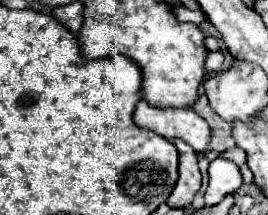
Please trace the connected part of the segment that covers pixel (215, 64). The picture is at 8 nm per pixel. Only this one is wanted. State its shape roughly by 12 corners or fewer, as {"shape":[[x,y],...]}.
{"shape":[[221,51],[209,53],[205,67],[207,73],[225,69],[225,55]]}

